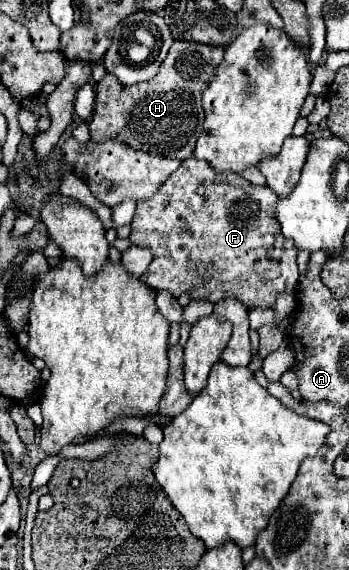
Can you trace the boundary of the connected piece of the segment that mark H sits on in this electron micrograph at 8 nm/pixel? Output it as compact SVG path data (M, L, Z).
M176 40L152 82L124 86L114 74L106 74L96 84L98 98L88 124L92 142L106 142L108 138L114 138L134 150L176 160L190 158L194 142L202 134L204 112L200 96L212 82L222 58L224 48Z

